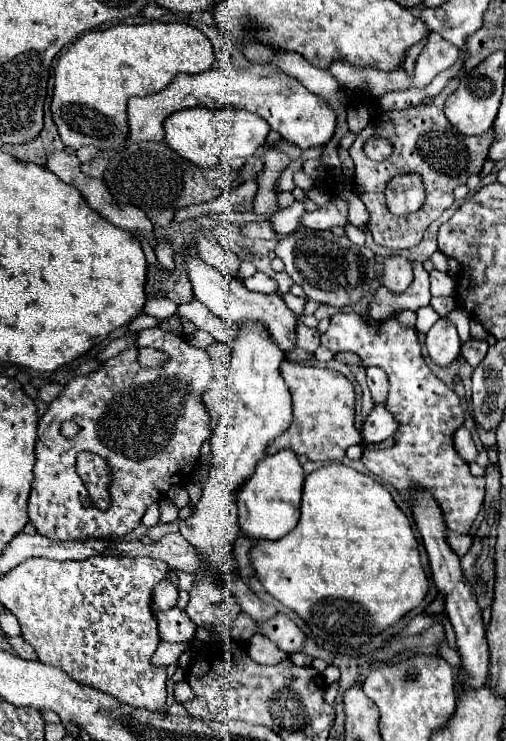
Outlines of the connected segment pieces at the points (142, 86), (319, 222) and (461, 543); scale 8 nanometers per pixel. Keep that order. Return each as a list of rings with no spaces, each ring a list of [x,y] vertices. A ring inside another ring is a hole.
[[[145,23],[145,25],[113,25],[109,29],[83,33],[57,61],[51,113],[67,147],[79,149],[93,145],[97,149],[119,149],[127,137],[127,99],[133,95],[153,95],[163,91],[179,73],[197,75],[213,65],[213,49],[209,39],[185,23]]]
[[[331,197],[327,207],[313,213],[303,213],[301,217],[301,225],[315,231],[331,229],[335,225],[345,225],[345,223],[347,223],[347,205],[343,199],[335,199],[335,197]]]
[[[451,531],[451,533],[447,533],[447,543],[457,553],[457,557],[463,557],[473,541],[471,541],[471,535],[459,535],[459,533]]]

